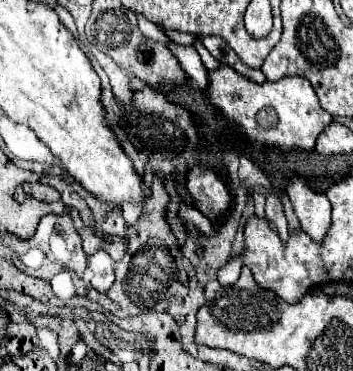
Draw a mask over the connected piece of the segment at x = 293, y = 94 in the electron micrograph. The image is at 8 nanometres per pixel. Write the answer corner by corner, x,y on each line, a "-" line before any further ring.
221,65
217,71
209,73
209,101
221,109
221,113
239,123
243,135
247,135
255,145
313,151
319,133
333,121
333,117
319,105
313,87
303,77
283,77
279,81
253,83
235,69

